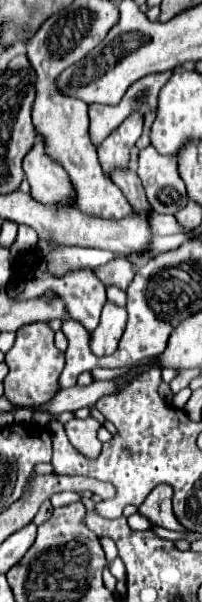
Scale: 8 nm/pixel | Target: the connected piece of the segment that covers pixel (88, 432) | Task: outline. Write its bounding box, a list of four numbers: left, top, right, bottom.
[65,419,101,457]

